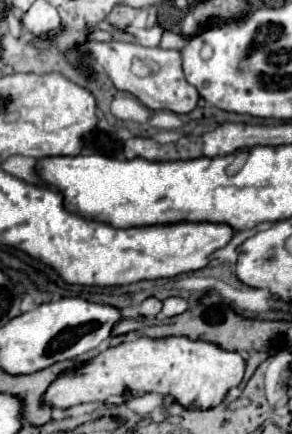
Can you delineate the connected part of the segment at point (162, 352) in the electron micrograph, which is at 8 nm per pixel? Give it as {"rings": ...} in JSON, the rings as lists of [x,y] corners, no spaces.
{"rings":[[[140,336],[134,342],[124,342],[108,350],[100,352],[94,356],[88,364],[60,374],[50,388],[44,394],[44,400],[50,406],[60,406],[60,408],[70,408],[74,404],[84,404],[84,402],[104,402],[110,396],[122,396],[124,388],[130,388],[132,394],[138,392],[158,392],[162,396],[174,396],[180,404],[190,406],[190,408],[212,408],[218,406],[226,392],[232,386],[238,386],[244,376],[244,358],[238,352],[228,352],[220,348],[218,344],[204,342],[204,340],[188,340],[186,336],[168,336],[168,338],[148,338]]]}

